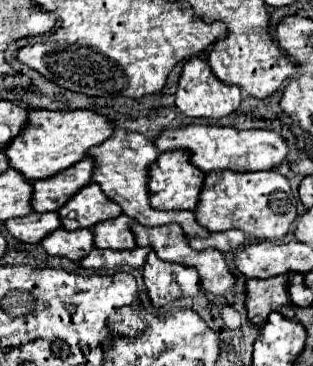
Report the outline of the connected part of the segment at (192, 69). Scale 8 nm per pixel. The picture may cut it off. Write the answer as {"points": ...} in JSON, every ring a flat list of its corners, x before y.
{"points":[[192,57,184,63,180,81,178,81,178,89,176,89,176,107,188,115,188,117,212,117,212,119,220,119,230,115,232,111,238,109,242,101,242,89,238,85,226,85,222,83,212,69,208,67,206,61]]}

